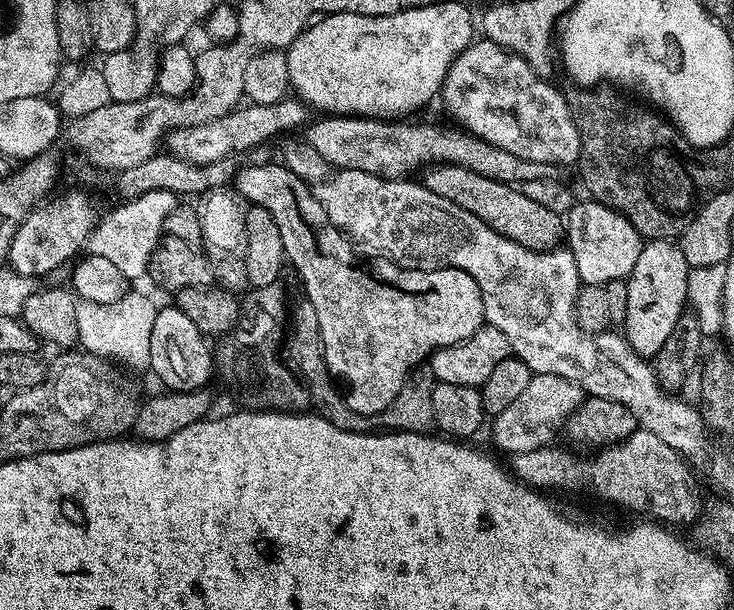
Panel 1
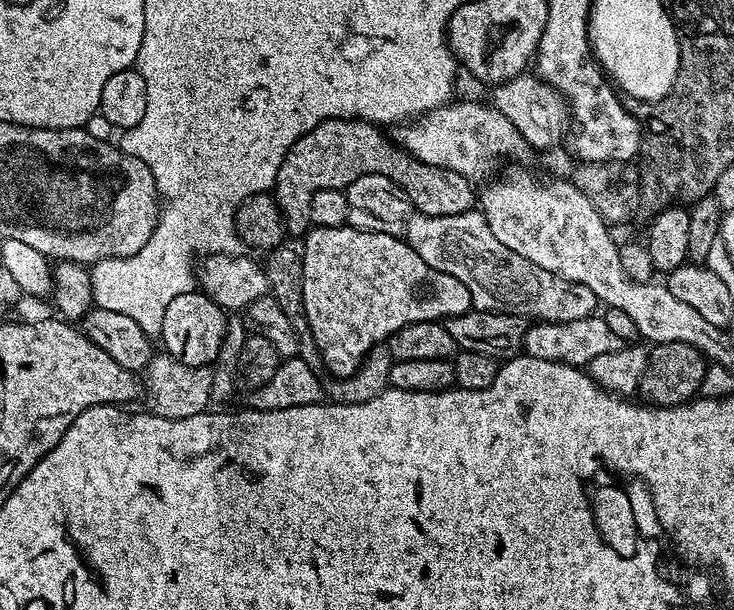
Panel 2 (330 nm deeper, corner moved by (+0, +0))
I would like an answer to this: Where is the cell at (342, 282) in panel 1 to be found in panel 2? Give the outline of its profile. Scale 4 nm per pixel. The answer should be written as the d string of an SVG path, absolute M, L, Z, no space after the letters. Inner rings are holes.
M312 226L309 227L306 235L303 237L302 243L304 245L304 257L302 258L302 302L304 303L304 316L308 320L312 337L320 351L323 367L325 369L329 368L332 371L329 373L333 377L343 378L353 376L360 369L360 365L364 363L368 353L376 345L385 343L388 337L394 335L398 330L402 330L402 326L410 326L418 322L430 322L431 320L443 322L452 316L461 316L473 311L470 290L466 290L466 285L458 282L458 278L454 278L450 274L442 274L438 270L426 266L426 262L422 262L422 258L418 258L416 251L408 245L407 239L391 236L390 234L382 234L381 232L358 230L351 226L341 226L338 228L318 228Z

